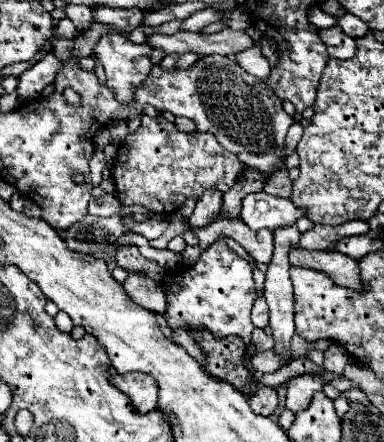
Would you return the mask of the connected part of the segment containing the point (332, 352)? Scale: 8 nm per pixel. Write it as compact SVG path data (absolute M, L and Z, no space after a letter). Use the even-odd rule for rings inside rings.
M331 344L325 352L325 362L323 362L323 368L335 372L335 374L343 374L343 368L345 364L349 362L349 356L347 352L339 346L339 344Z

